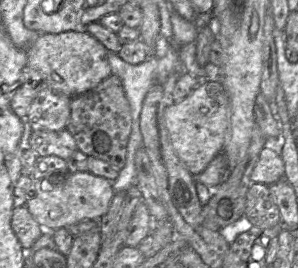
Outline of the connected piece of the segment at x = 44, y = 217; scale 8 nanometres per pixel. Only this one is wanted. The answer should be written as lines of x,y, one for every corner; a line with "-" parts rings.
64,172
33,180
26,205
46,231
66,228
83,219
100,220
110,207
115,191
113,181
90,172

